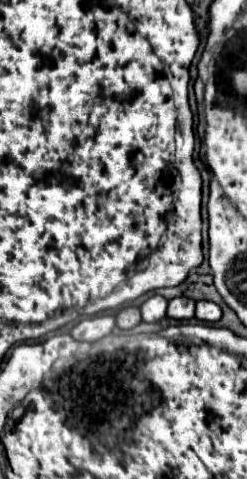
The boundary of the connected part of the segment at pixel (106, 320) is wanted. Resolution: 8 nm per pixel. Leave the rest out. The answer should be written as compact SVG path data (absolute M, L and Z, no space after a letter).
M93 315L93 317L85 317L81 319L73 329L71 335L77 341L97 341L109 333L113 333L115 329L115 315Z

